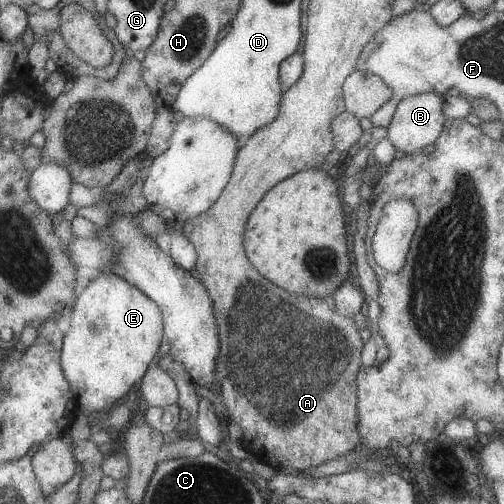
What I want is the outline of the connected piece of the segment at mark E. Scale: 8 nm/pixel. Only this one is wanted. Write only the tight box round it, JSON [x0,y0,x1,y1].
[60,271,162,414]

